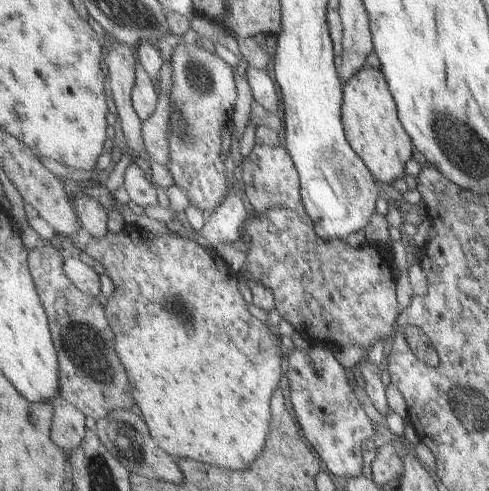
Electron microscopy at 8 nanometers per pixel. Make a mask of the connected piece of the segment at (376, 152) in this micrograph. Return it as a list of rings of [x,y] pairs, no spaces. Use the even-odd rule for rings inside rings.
[[[368,65],[361,67],[344,83],[343,119],[348,141],[365,162],[368,170],[379,181],[389,185],[399,178],[405,170],[405,162],[411,158],[412,139],[401,128],[398,116],[395,116],[395,100],[391,92],[387,92],[388,83],[383,80],[379,69]]]

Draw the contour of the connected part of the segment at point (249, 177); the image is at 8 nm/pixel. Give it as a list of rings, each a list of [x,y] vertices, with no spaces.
[[[256,144],[249,156],[243,160],[242,170],[245,193],[255,212],[260,213],[275,205],[295,209],[303,202],[300,174],[287,148]]]

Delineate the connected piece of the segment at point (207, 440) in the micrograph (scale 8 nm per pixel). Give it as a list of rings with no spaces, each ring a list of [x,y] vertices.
[[[135,228],[120,232],[109,231],[105,236],[98,237],[90,234],[84,252],[100,262],[105,274],[114,285],[114,292],[109,297],[109,303],[105,304],[106,317],[116,334],[115,346],[117,356],[121,359],[127,371],[136,404],[146,423],[151,428],[156,443],[175,458],[194,458],[201,462],[209,462],[210,465],[221,466],[222,469],[245,470],[248,469],[264,452],[271,426],[274,390],[283,374],[282,345],[279,338],[269,330],[265,321],[258,320],[247,308],[243,294],[239,292],[237,278],[223,258],[209,254],[206,246],[199,246],[195,240],[191,240],[180,229],[171,234],[153,234],[145,230]]]

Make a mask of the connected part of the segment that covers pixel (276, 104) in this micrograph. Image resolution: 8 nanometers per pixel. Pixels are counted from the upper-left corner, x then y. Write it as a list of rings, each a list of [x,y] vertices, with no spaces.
[[[247,66],[245,77],[252,91],[252,96],[263,108],[276,113],[281,108],[279,90],[273,78],[267,74],[265,69]]]

